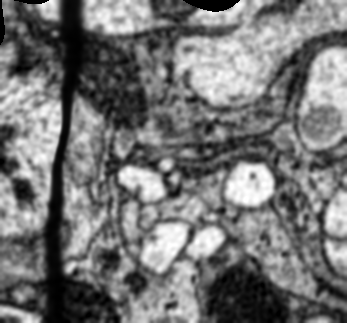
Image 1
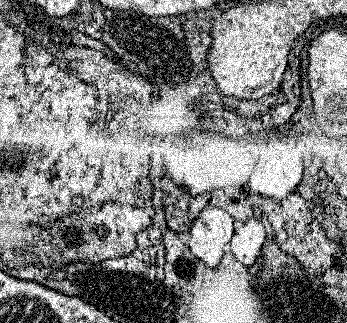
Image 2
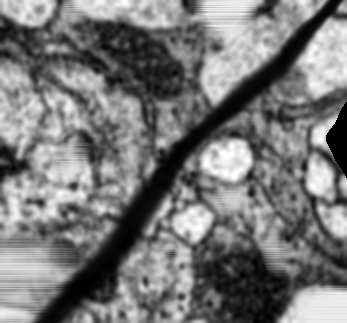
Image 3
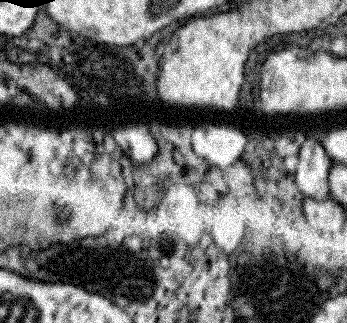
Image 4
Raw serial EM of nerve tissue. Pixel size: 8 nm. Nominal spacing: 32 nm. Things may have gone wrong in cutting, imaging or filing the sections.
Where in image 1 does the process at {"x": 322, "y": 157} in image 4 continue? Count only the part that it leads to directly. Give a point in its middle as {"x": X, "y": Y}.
{"x": 337, "y": 217}

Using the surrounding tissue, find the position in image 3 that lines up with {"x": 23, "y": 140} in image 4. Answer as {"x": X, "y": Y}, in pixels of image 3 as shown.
{"x": 32, "y": 189}

